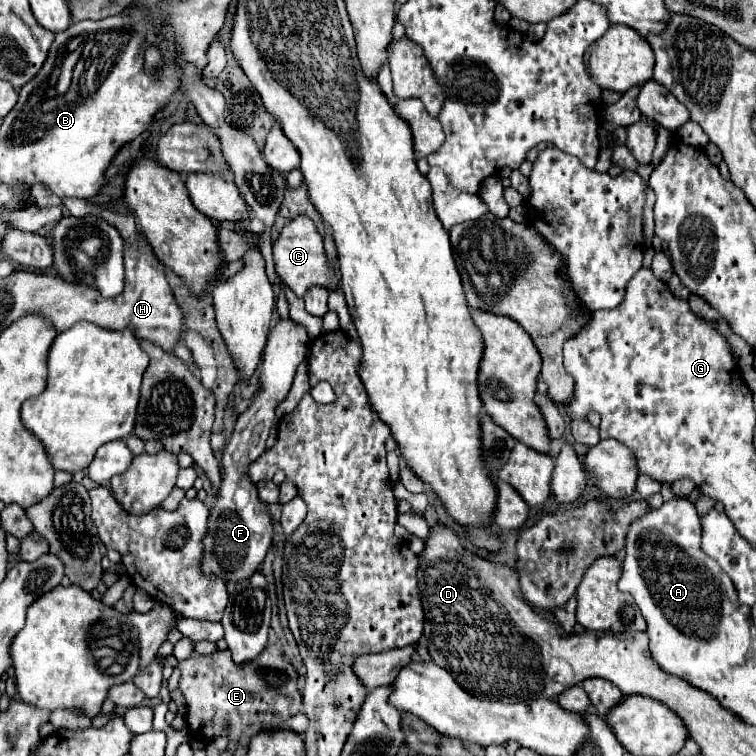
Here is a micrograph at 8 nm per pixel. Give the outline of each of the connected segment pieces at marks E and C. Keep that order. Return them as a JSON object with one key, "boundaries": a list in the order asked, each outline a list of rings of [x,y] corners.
{"boundaries":[[[[269,643],[259,657],[241,665],[235,665],[229,649],[213,651],[211,655],[193,653],[187,661],[179,663],[179,671],[179,689],[187,701],[187,727],[193,739],[205,743],[227,735],[229,743],[247,747],[255,733],[275,729],[299,713],[303,705],[299,673],[283,655],[281,647],[273,643]]],[[[297,215],[287,221],[287,225],[281,229],[279,237],[273,243],[273,261],[275,261],[275,271],[279,279],[297,295],[303,297],[305,291],[313,285],[321,285],[327,289],[337,289],[339,287],[339,277],[337,271],[331,271],[327,267],[327,257],[323,249],[323,239],[317,233],[313,221],[305,215]]]]}

